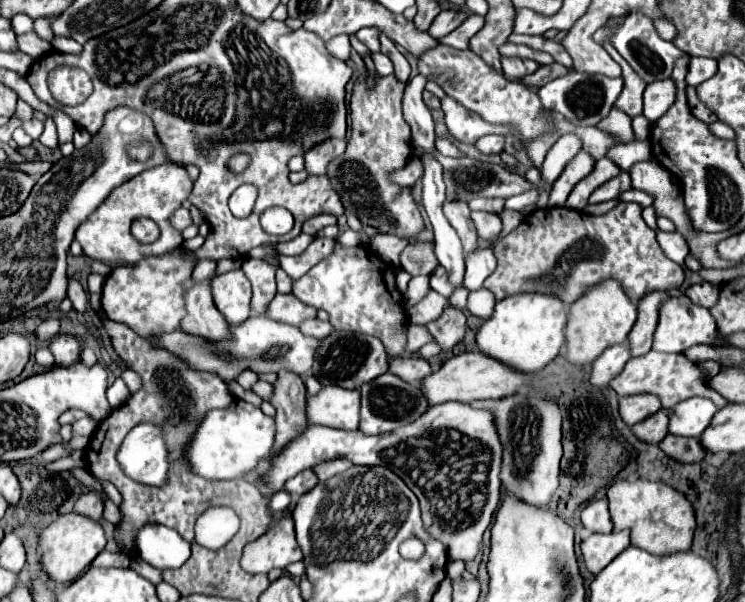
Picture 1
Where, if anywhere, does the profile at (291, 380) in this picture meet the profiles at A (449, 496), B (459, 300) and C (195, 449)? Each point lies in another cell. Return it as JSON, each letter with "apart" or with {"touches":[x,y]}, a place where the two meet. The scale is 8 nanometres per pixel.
{"A":{"touches":[292,439]},"B":"apart","C":{"touches":[274,436]}}

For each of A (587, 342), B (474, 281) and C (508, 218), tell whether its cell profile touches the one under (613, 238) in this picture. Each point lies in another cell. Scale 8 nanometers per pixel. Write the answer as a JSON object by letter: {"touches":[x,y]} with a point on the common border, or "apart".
{"A":{"touches":[602,282]},"B":{"touches":[495,267]},"C":{"touches":[511,230]}}

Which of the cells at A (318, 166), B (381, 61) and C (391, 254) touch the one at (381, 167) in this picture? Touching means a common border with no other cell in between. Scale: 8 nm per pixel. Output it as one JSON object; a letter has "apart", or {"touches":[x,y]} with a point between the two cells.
{"A":{"touches":[337,156]},"B":{"touches":[385,75]},"C":{"touches":[395,236]}}

